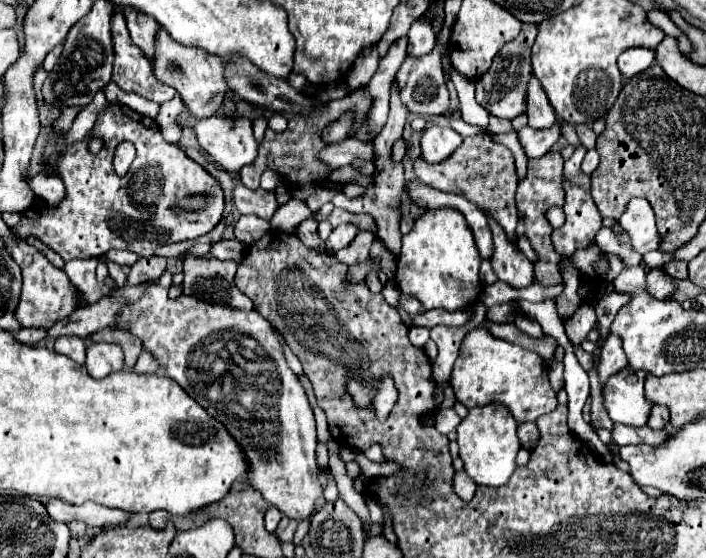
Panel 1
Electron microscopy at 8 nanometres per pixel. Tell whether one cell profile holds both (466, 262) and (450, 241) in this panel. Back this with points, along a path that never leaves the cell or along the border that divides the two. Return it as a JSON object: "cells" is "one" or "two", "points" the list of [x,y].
{"cells":"one","points":[[451,254]]}

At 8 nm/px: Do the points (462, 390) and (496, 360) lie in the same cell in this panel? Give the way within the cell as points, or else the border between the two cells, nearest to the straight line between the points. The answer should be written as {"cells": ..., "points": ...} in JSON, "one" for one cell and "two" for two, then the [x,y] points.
{"cells":"one","points":[[480,364]]}

